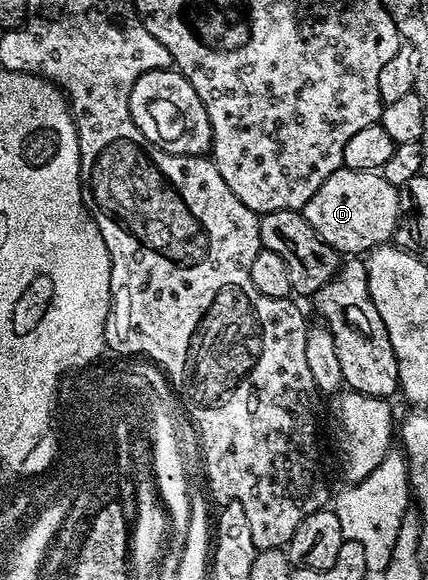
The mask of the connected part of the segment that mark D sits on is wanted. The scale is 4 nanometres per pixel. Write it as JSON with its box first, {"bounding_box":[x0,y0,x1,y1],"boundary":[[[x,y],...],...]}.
{"bounding_box":[301,166,400,257],"boundary":[[[342,166],[323,182],[321,189],[317,189],[317,193],[313,193],[307,203],[302,204],[301,214],[335,251],[347,257],[359,257],[375,247],[392,242],[395,227],[399,224],[399,192],[400,188],[389,185],[389,181],[385,181],[379,171],[354,171]]]}

